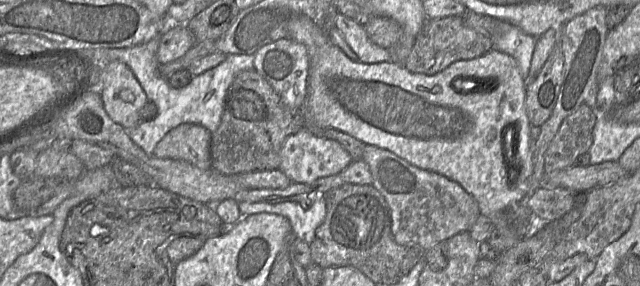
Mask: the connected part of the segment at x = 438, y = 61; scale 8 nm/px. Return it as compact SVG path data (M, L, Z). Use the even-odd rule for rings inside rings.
M462 16L428 19L417 35L403 66L411 73L434 75L456 61L474 59L491 49L493 49L491 38L466 26Z

